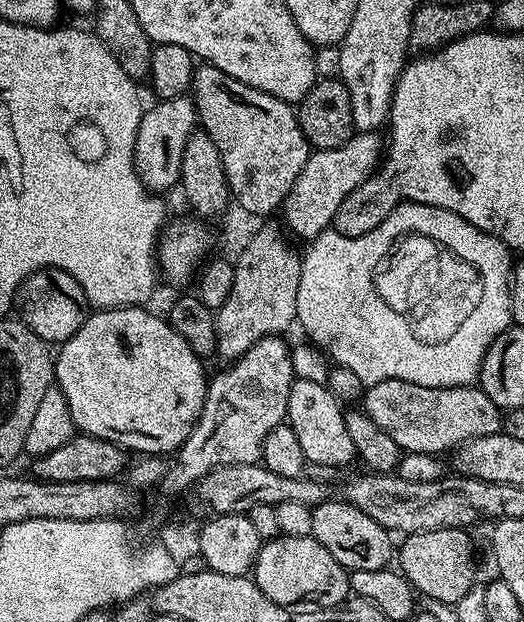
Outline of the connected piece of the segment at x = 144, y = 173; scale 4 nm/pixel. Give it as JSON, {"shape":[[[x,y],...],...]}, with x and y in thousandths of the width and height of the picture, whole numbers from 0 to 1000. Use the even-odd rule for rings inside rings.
{"shape":[[[345,151],[334,158],[311,158],[296,162],[296,170],[281,169],[271,180],[267,206],[260,212],[260,232],[256,233],[256,268],[267,283],[267,289],[279,299],[279,304],[296,314],[315,314],[315,305],[324,305],[342,297],[347,285],[347,252],[351,238],[363,217],[370,214],[380,201],[378,177],[370,172],[368,156]]]}

